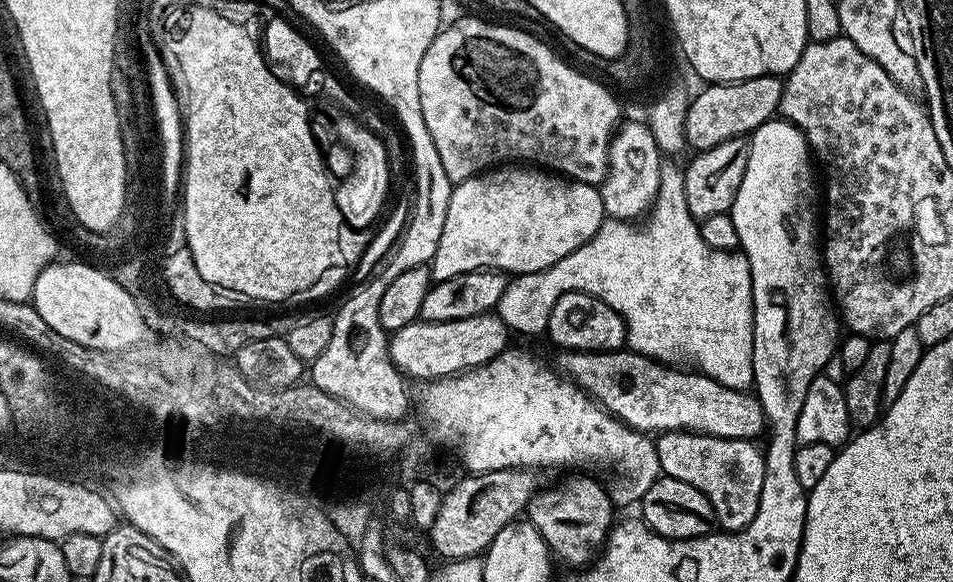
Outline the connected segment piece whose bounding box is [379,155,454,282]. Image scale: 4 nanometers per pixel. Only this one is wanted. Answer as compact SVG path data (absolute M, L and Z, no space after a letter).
M439 155L436 156L436 164L432 164L432 168L428 168L428 164L420 168L420 160L410 160L410 170L414 177L415 190L412 218L390 264L383 265L379 269L379 272L384 275L384 280L391 282L406 270L425 267L431 263L438 250L438 241L442 238L443 227L446 224L446 211L454 187L452 180L446 175L446 170L443 169L442 158Z

